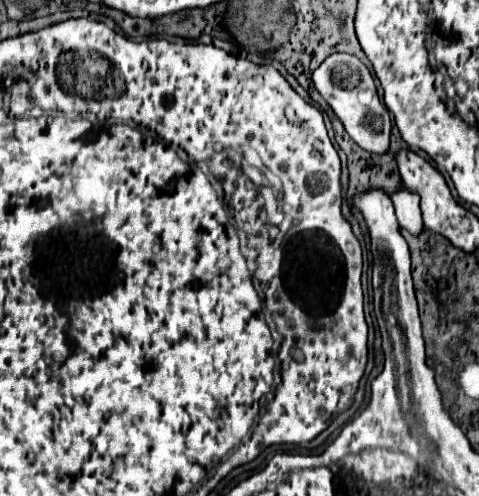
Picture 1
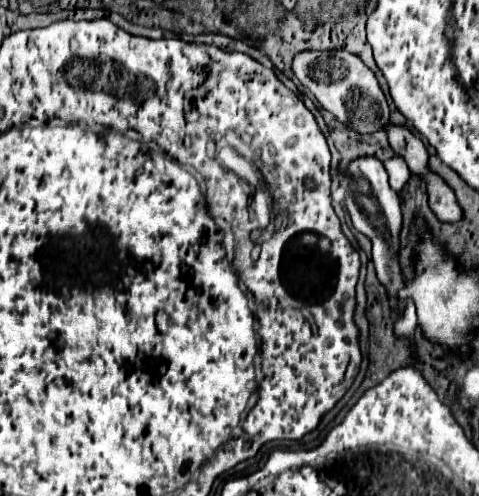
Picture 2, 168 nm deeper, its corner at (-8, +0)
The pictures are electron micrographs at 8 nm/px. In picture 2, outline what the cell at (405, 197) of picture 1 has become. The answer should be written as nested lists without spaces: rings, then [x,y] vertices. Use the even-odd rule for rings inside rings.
[[[400,156],[390,158],[390,160],[384,162],[384,168],[386,168],[388,176],[390,176],[390,186],[396,192],[400,192],[404,188],[404,184],[408,182],[408,178],[410,178],[410,168],[406,166],[404,158],[400,158]]]

